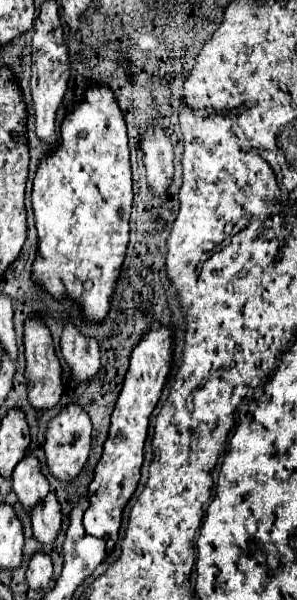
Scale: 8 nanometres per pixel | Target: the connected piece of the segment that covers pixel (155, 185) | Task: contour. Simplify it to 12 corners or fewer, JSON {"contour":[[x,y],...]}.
{"contour":[[148,126],[142,150],[150,192],[174,176],[174,148],[162,126]]}

